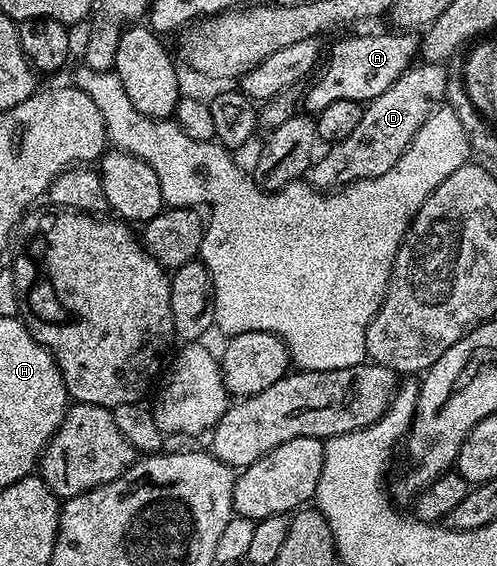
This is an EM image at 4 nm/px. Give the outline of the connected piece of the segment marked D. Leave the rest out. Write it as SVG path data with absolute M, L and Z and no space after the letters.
M421 61L408 67L406 73L398 76L382 96L367 103L362 112L362 120L354 127L354 132L346 140L333 142L328 150L319 155L310 167L310 182L318 190L331 192L348 186L351 182L361 182L382 172L390 172L394 164L406 152L414 140L418 128L445 101L444 93L448 83L447 69L439 62Z

